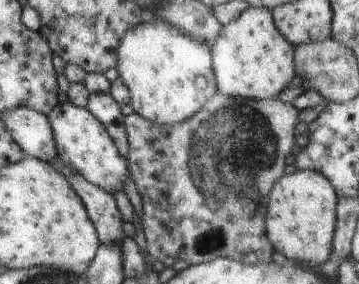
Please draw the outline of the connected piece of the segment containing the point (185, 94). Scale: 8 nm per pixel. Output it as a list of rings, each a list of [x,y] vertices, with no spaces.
[[[156,16],[143,17],[142,22],[137,27],[129,30],[123,37],[121,37],[119,45],[117,46],[116,69],[121,80],[124,81],[126,86],[128,86],[129,93],[131,94],[129,103],[132,105],[134,112],[142,116],[142,118],[148,119],[151,123],[156,123],[160,126],[172,128],[173,126],[188,120],[199,110],[202,110],[202,107],[209,101],[209,98],[217,91],[217,84],[212,66],[211,50],[209,46],[206,46],[204,43],[196,42],[194,39],[191,39],[188,34],[184,34],[178,28],[173,27],[164,20],[160,20],[160,18],[156,18]]]

